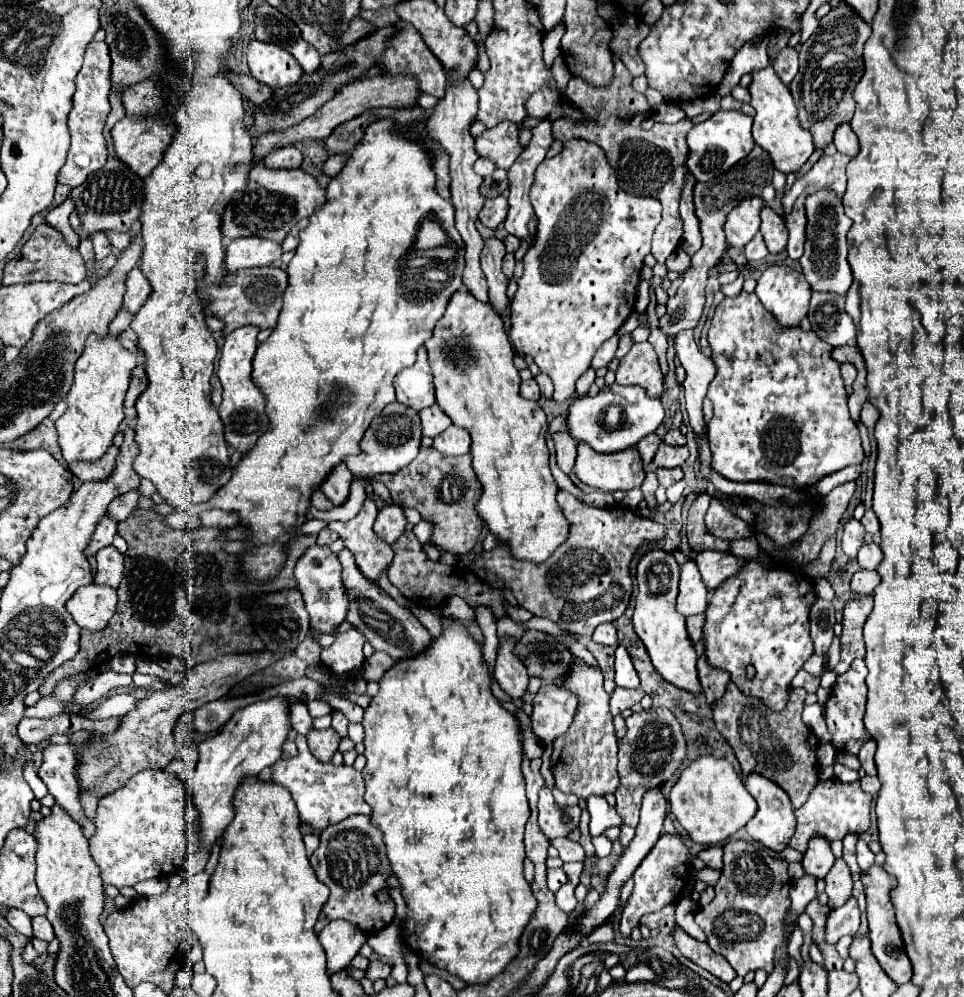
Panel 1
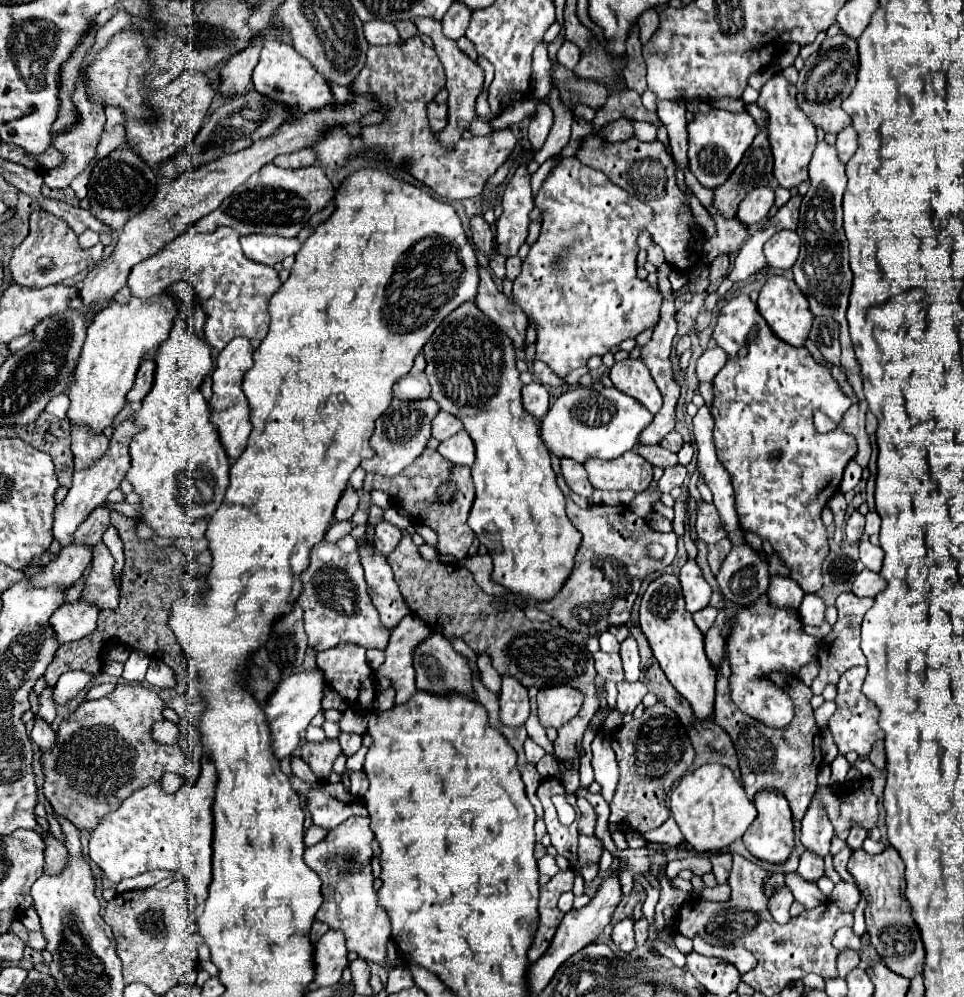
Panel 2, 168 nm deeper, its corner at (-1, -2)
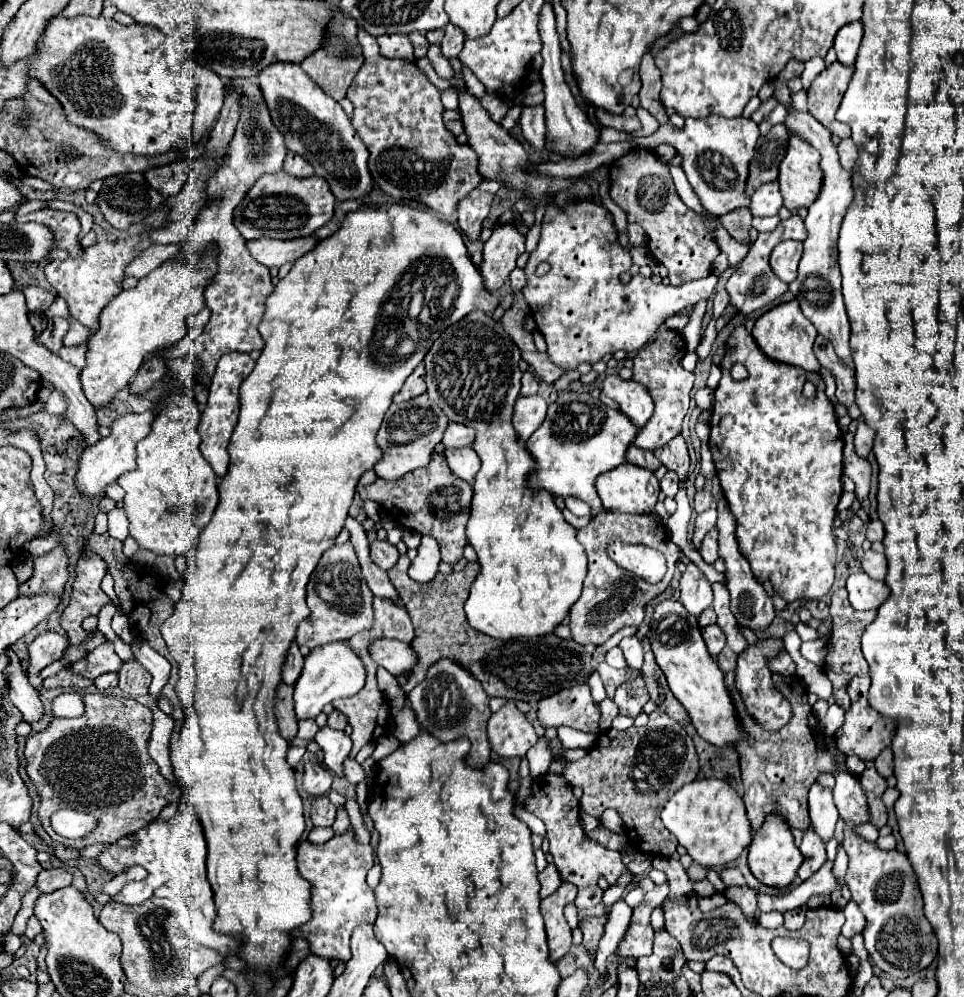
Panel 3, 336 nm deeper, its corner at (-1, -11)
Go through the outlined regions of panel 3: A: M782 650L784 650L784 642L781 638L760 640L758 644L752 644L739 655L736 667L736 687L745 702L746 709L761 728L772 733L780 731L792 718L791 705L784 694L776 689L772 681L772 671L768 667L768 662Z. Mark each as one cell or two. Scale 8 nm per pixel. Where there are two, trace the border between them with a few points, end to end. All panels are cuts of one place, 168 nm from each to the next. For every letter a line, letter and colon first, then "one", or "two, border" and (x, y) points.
A: one

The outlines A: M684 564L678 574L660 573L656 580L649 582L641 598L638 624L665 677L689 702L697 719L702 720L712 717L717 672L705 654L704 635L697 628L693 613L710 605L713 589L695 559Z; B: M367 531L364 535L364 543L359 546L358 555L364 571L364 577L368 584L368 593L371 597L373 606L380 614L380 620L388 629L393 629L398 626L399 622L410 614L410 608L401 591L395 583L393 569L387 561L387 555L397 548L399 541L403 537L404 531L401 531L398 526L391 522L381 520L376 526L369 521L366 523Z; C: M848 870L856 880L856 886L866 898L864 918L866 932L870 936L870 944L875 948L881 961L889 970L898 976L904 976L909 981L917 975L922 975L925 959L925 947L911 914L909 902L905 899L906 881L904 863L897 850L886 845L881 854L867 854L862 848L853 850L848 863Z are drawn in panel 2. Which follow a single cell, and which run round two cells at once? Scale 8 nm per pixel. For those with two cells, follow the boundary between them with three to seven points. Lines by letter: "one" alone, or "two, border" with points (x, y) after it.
A: two, border (677, 574), (684, 607), (692, 615)
B: two, border (374, 526), (373, 545), (378, 553), (385, 556)
C: one

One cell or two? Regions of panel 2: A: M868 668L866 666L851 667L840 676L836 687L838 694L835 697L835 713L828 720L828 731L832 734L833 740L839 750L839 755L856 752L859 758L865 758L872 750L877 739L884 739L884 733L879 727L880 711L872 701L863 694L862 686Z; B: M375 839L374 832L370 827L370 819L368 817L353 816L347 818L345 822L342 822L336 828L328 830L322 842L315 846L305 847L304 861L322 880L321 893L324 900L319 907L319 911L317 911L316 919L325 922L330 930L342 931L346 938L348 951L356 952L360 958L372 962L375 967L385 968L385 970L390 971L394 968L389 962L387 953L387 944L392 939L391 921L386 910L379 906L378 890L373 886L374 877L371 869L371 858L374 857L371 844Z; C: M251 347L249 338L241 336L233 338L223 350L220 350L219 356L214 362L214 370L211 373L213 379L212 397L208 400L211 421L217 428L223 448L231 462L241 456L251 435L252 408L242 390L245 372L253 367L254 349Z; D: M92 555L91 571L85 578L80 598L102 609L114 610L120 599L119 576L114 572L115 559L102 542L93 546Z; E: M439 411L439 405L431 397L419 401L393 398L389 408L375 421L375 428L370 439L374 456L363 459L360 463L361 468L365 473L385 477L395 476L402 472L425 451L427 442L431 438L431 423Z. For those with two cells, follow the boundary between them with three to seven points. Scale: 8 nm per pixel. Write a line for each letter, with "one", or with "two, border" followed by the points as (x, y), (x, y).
A: one
B: one
C: one
D: one
E: one

